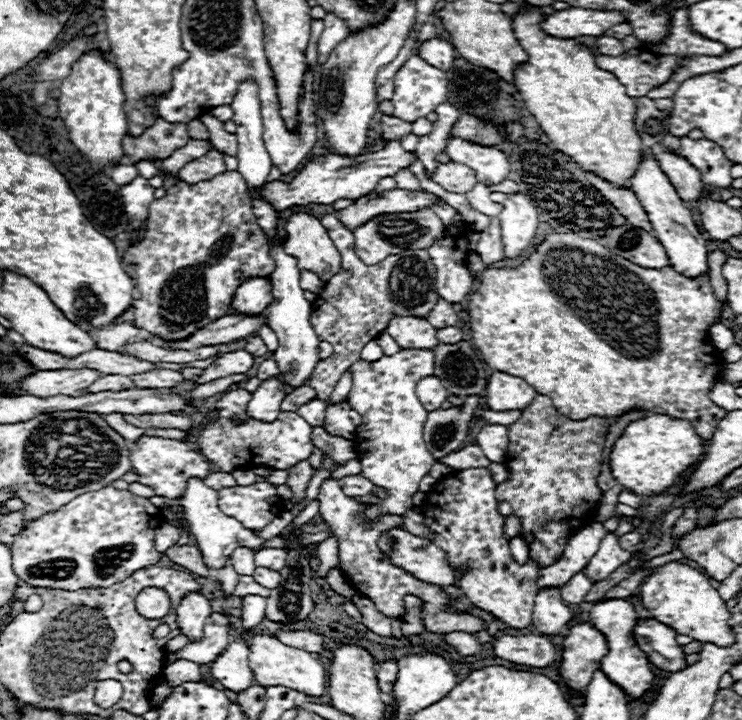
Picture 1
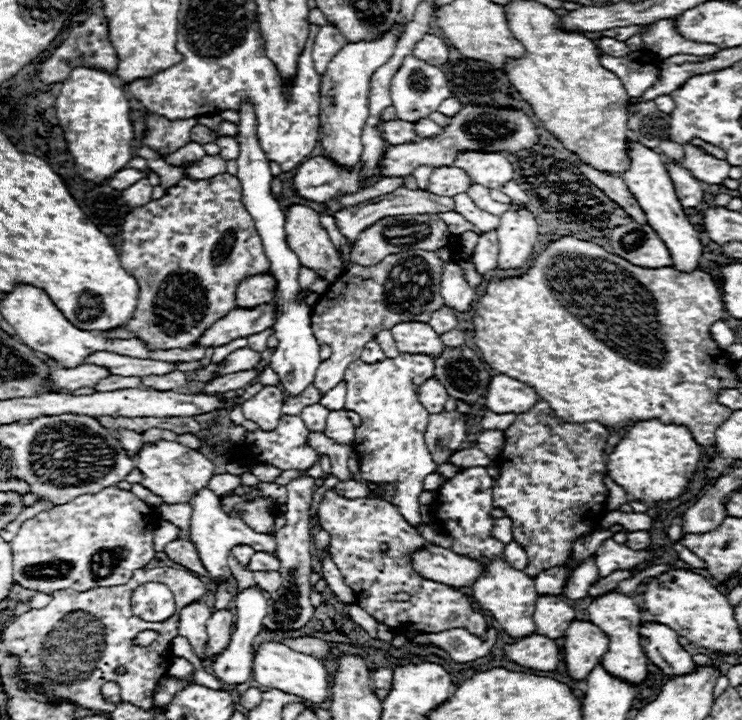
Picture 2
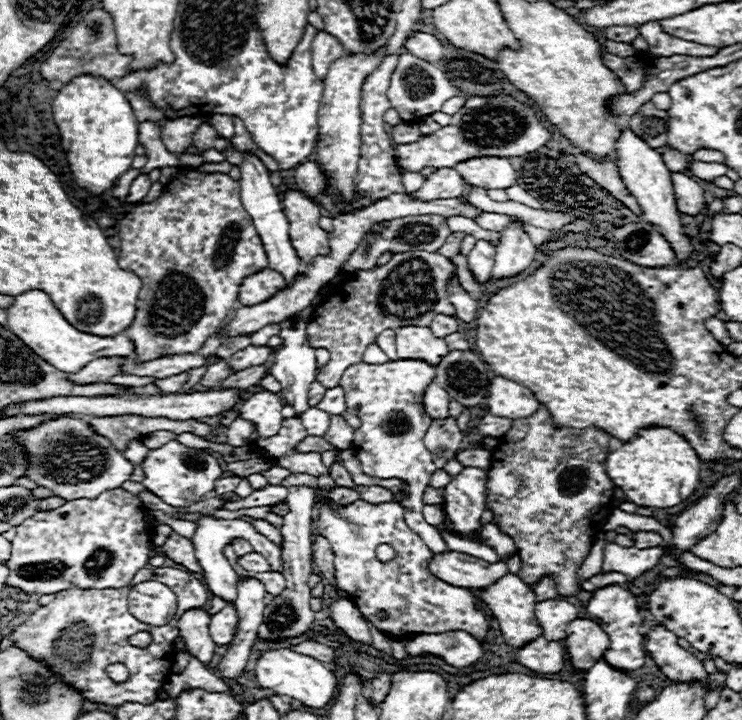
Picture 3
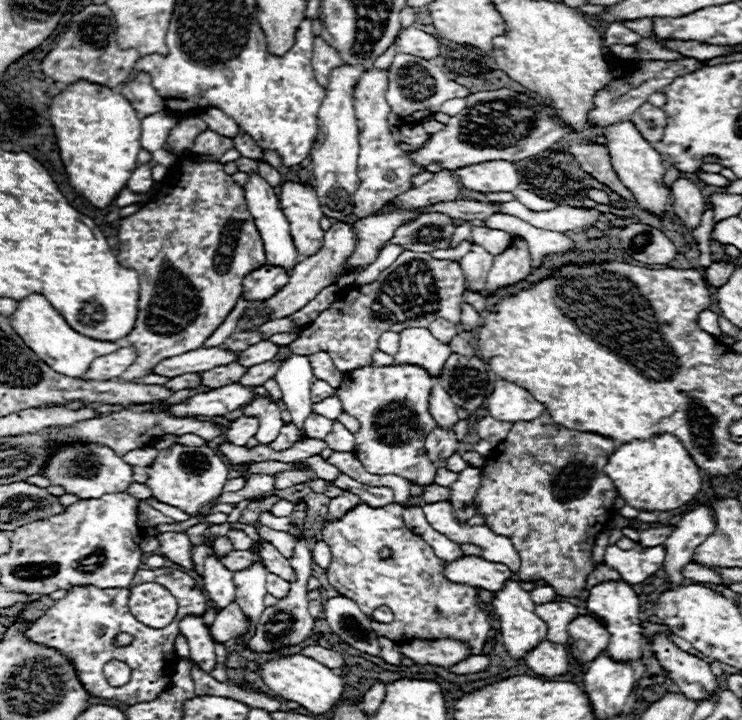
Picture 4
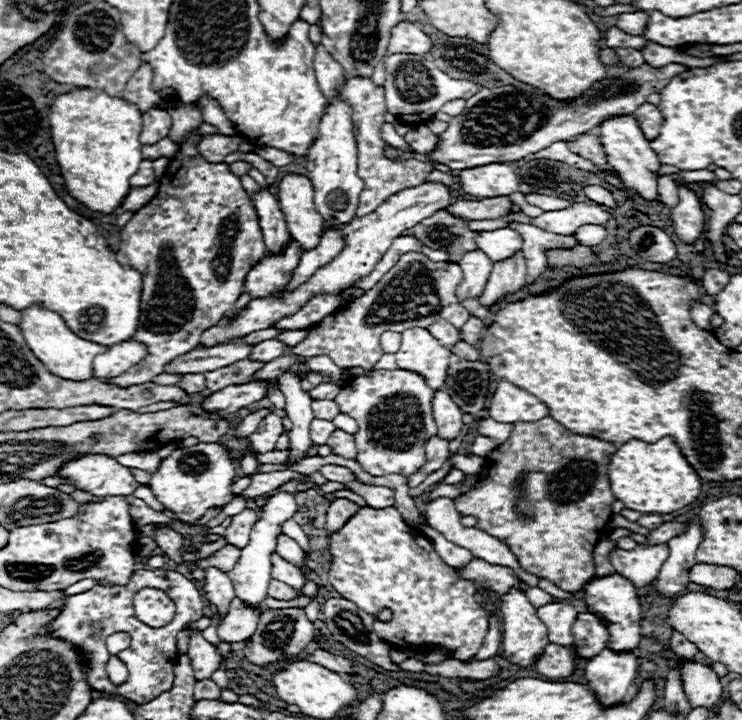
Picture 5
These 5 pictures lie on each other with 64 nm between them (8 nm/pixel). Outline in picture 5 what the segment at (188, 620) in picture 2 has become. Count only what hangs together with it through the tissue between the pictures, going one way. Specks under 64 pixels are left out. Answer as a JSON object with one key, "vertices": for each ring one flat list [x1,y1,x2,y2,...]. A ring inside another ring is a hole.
{"vertices":[[192,634,188,656,190,656,190,664,196,680,212,678,212,674,220,668,220,662,222,662,216,646,204,640,202,634]]}

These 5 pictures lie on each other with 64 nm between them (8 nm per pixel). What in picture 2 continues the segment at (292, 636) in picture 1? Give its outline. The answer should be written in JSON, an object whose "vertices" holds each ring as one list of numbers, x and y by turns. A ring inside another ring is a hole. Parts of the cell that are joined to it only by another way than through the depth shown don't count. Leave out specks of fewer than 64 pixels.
{"vertices":[[304,636,304,638,296,638,296,640,284,640,284,644,298,650,298,652,320,658,320,660,328,658,328,654,330,654,330,646,324,640,312,638,312,636]]}

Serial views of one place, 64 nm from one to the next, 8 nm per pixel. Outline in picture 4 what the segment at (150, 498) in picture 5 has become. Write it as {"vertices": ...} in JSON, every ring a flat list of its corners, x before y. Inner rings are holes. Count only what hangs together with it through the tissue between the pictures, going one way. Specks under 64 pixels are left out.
{"vertices":[[134,482,134,486,130,486,128,494,132,494,138,500,150,500,152,498,152,490,146,484,138,484,138,482]]}

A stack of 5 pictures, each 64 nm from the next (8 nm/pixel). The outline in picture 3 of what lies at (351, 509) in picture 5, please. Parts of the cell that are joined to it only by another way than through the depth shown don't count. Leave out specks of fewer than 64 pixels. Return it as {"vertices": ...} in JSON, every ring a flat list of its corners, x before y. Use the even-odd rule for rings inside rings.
{"vertices":[[336,488,334,492,330,492,330,500,338,506,346,506,346,504,352,504,352,502,360,500,360,494,350,490,350,488]]}

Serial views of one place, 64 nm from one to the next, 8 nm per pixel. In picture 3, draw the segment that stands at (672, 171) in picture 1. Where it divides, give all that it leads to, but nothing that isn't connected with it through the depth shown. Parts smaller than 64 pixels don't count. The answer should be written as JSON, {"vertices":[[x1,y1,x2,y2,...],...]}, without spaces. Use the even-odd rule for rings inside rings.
{"vertices":[[672,174,672,184,674,184,674,198,678,212,696,218,702,208,706,206,704,202,704,190,686,174]]}

